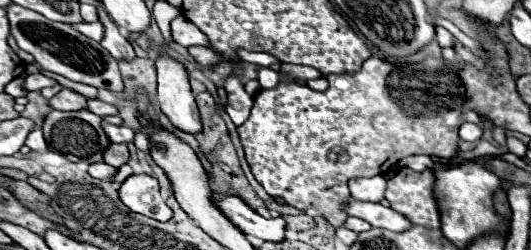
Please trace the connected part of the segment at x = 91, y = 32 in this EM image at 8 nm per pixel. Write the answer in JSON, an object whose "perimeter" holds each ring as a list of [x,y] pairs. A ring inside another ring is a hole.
{"perimeter":[[[79,22],[79,24],[73,24],[73,28],[85,36],[89,36],[91,40],[101,40],[103,38],[103,28],[99,22],[93,22],[93,24],[87,24],[87,22]]]}

